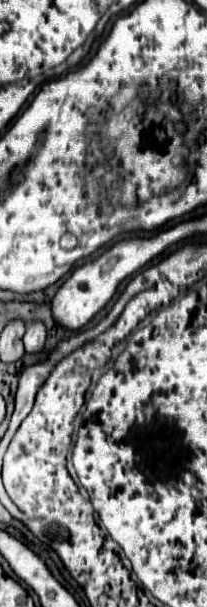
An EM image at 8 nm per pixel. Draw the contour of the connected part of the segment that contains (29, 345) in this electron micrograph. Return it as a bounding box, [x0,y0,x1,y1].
[24,320,46,352]

